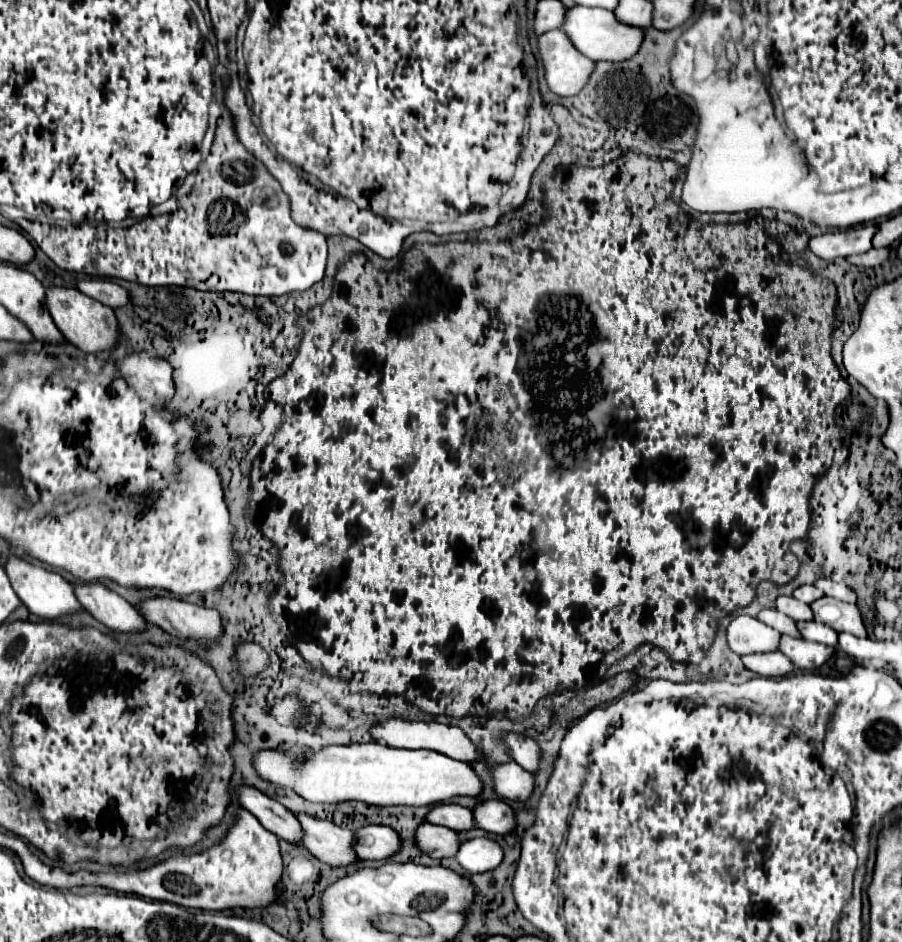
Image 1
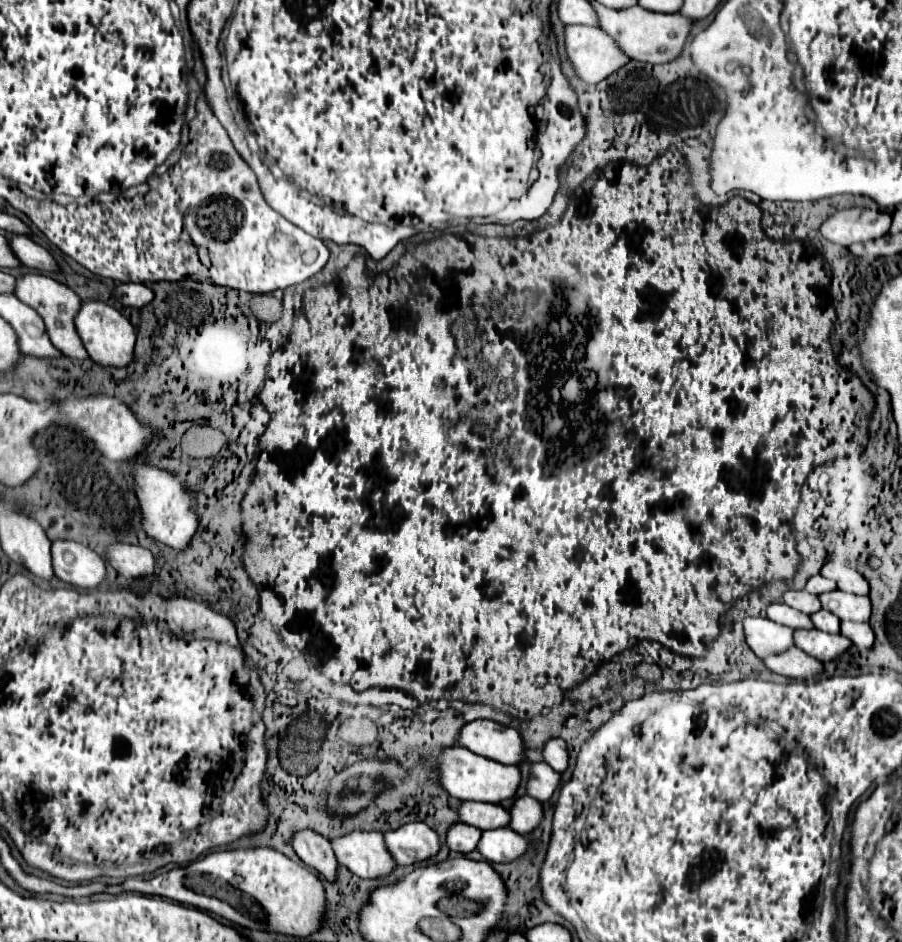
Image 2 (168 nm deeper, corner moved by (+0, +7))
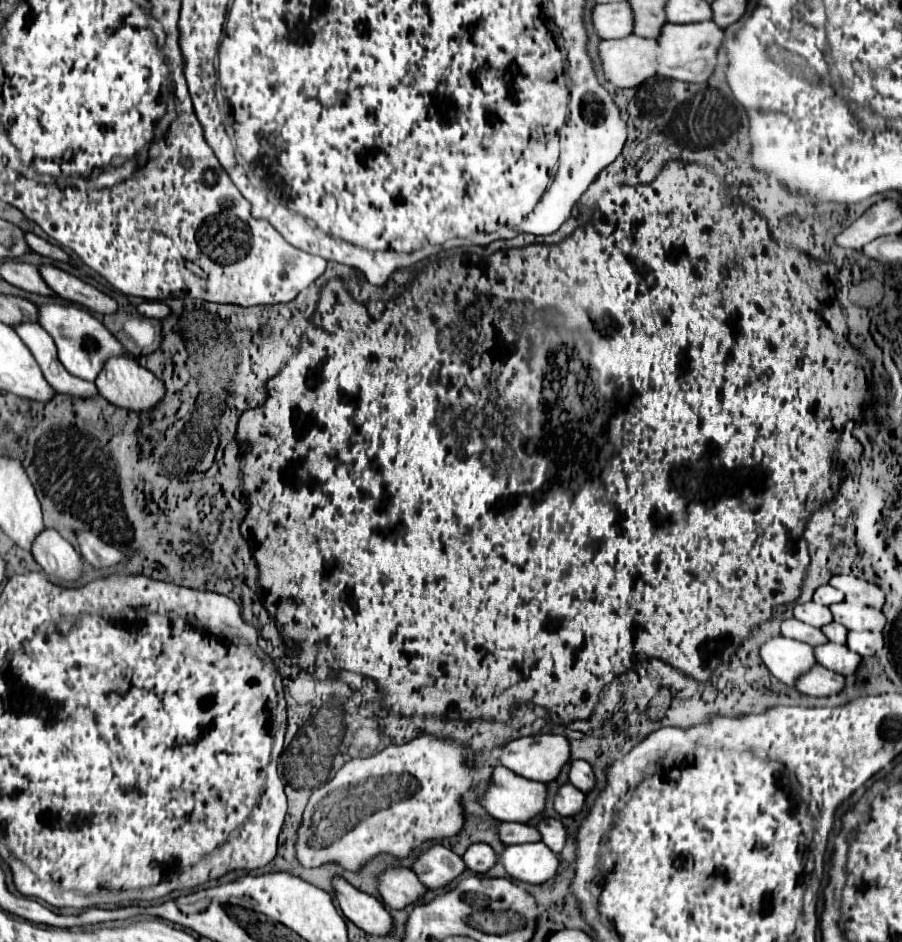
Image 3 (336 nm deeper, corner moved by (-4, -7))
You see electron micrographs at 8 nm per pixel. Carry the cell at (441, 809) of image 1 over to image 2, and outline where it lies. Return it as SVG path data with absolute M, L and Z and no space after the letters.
M463 802L459 806L459 816L461 816L461 822L471 824L479 830L503 828L511 820L507 808L499 804L487 804L487 802Z

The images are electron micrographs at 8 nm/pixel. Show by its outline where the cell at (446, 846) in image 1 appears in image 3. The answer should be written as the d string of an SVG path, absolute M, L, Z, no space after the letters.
M471 844L463 854L463 862L469 870L477 874L485 874L495 864L495 852L489 844Z

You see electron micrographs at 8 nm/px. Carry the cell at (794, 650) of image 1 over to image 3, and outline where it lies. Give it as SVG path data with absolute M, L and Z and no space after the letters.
M827 642L823 646L815 646L815 660L837 672L837 674L843 674L843 676L849 676L857 670L859 662L861 662L861 656L851 652L845 644L835 644L835 642Z

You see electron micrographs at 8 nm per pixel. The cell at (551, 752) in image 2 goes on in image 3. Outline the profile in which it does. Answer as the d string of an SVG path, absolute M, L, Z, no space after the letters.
M571 760L569 764L569 782L579 788L581 792L589 792L595 784L595 778L593 778L593 772L591 772L591 766L585 762L585 760Z

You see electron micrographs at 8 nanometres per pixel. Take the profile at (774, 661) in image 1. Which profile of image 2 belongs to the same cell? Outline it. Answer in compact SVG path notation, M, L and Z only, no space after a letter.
M797 646L789 648L783 654L769 656L763 662L773 672L777 672L781 676L797 678L797 680L807 680L807 678L813 678L813 676L817 676L817 674L823 672L823 664L819 660L811 658L809 654L805 654L803 650L799 650Z

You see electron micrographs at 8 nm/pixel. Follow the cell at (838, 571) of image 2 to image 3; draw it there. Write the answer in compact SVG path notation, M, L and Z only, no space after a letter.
M833 576L829 580L833 588L839 588L845 594L845 600L851 604L863 604L871 608L881 608L885 598L883 592L865 580L859 580L855 576Z

